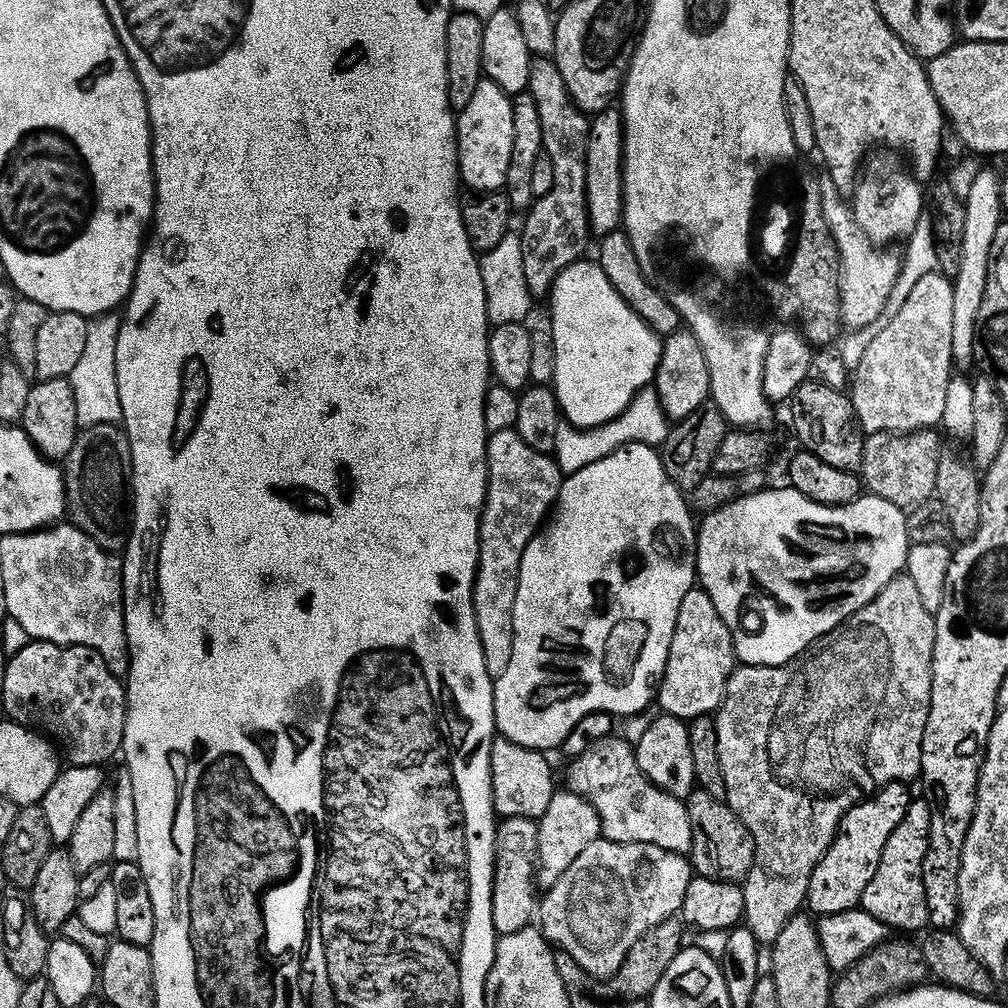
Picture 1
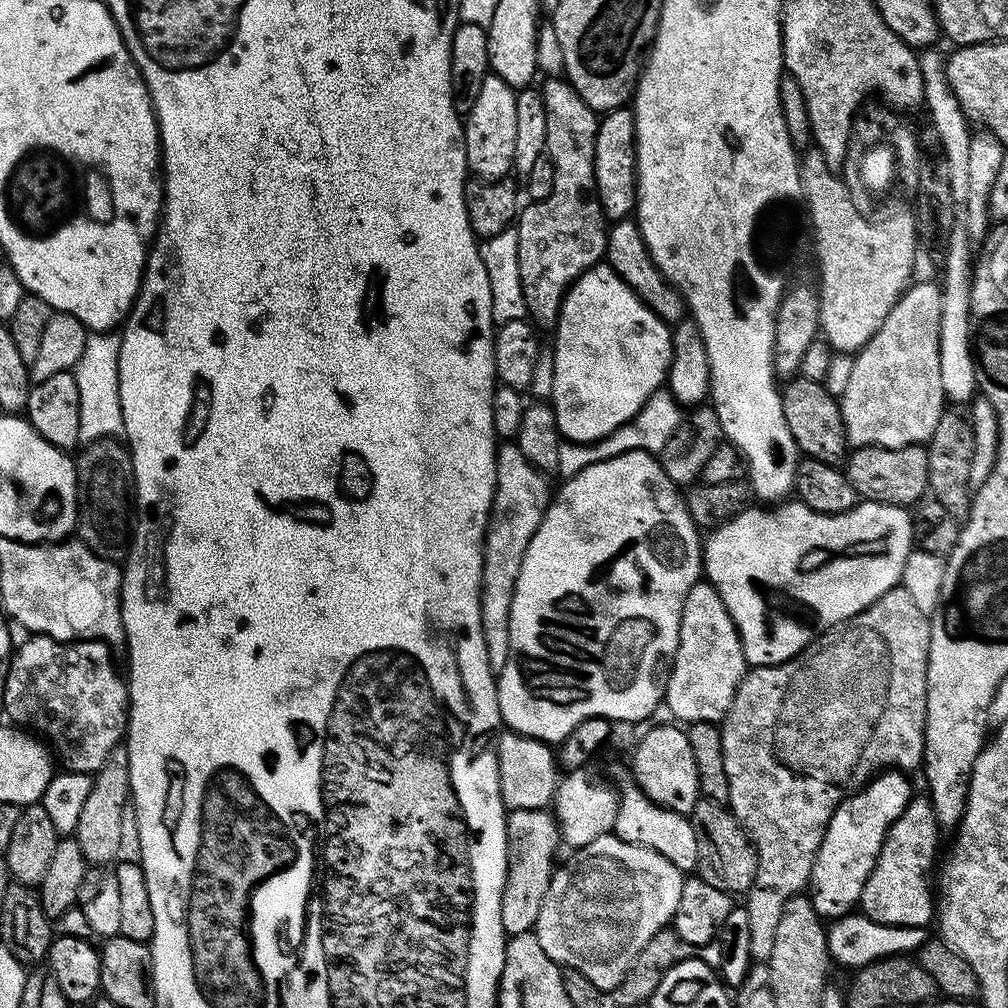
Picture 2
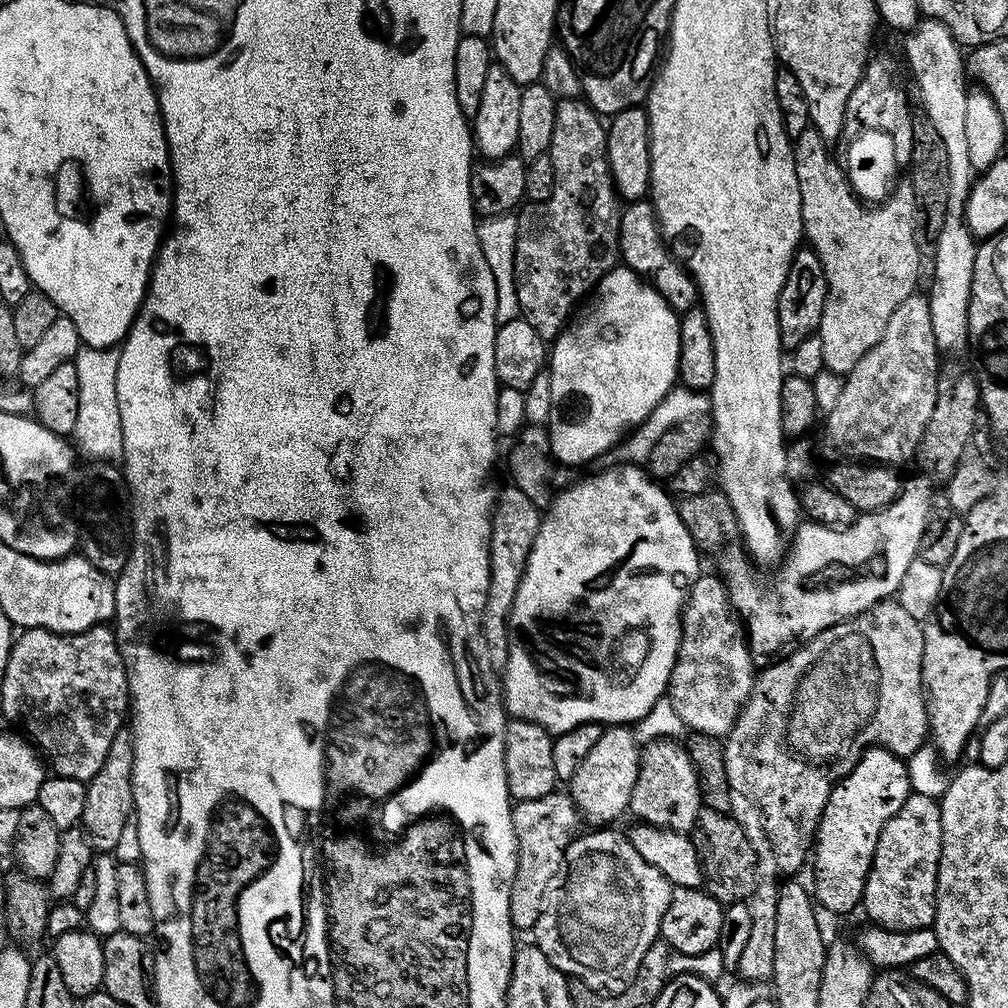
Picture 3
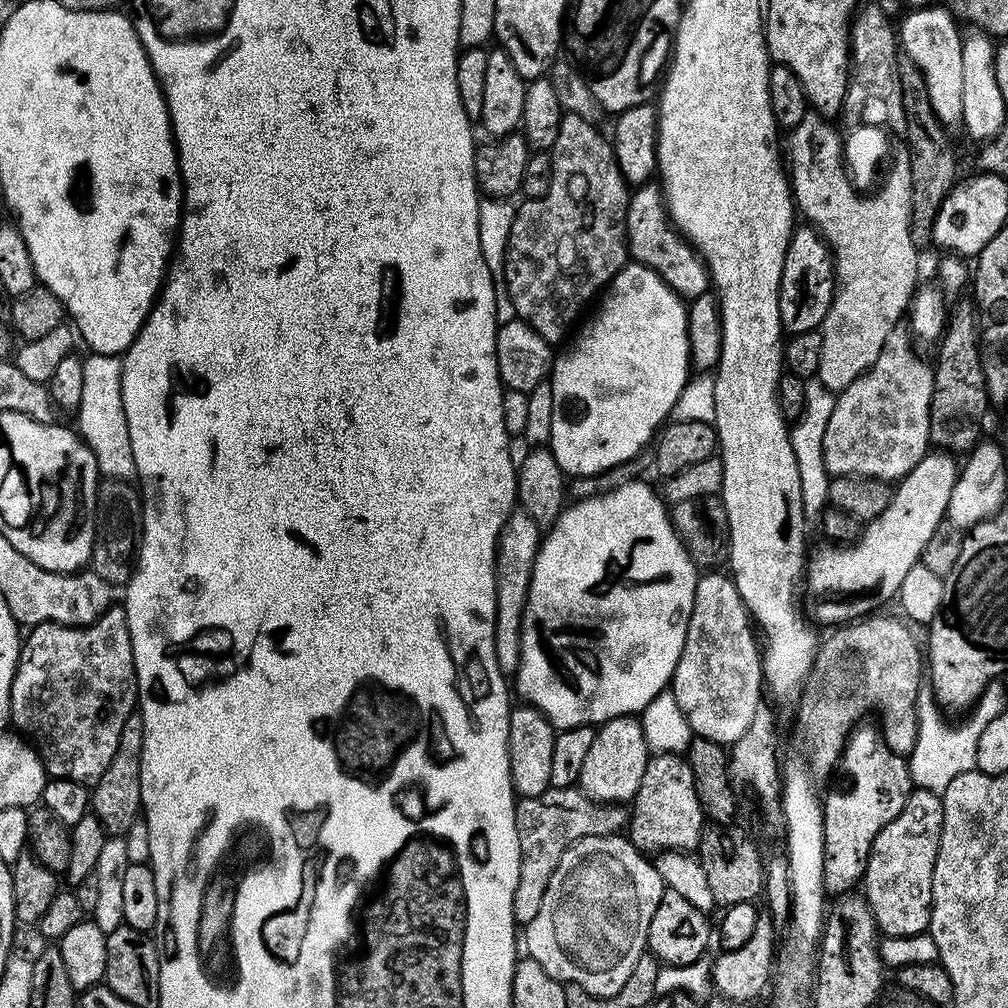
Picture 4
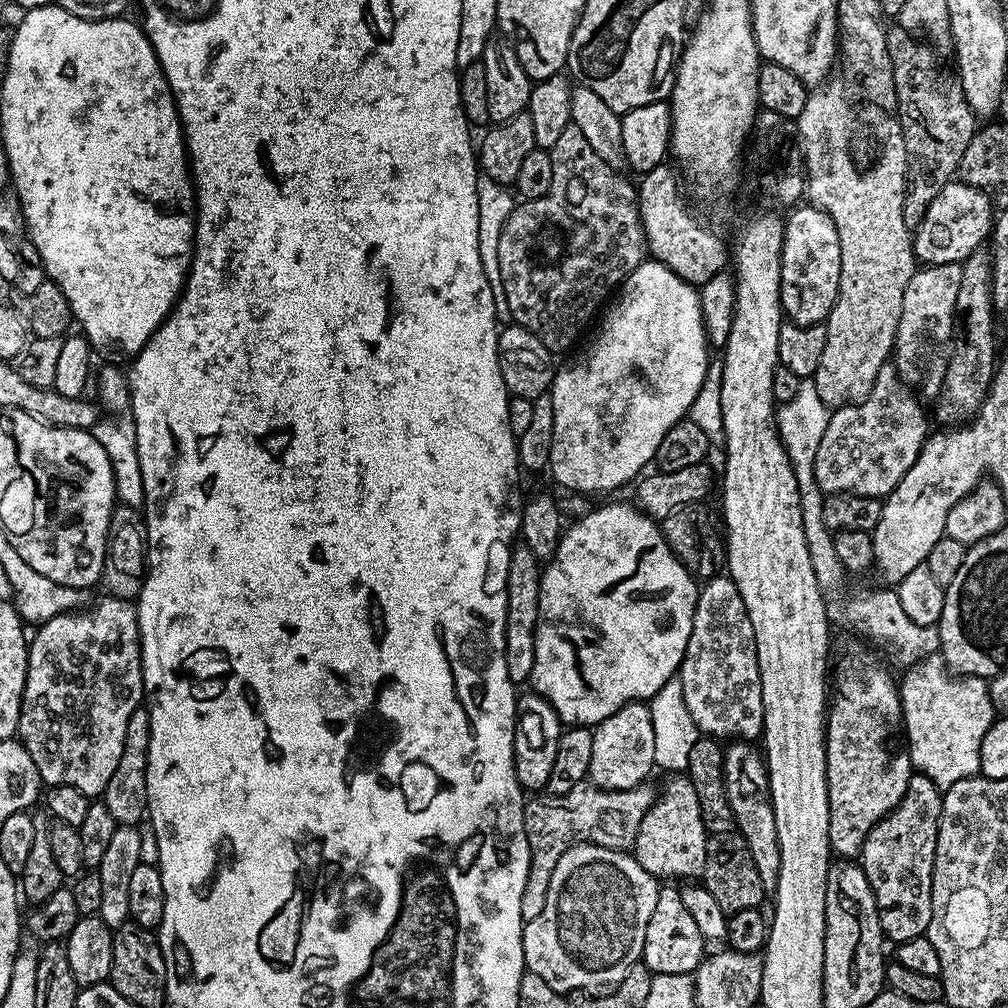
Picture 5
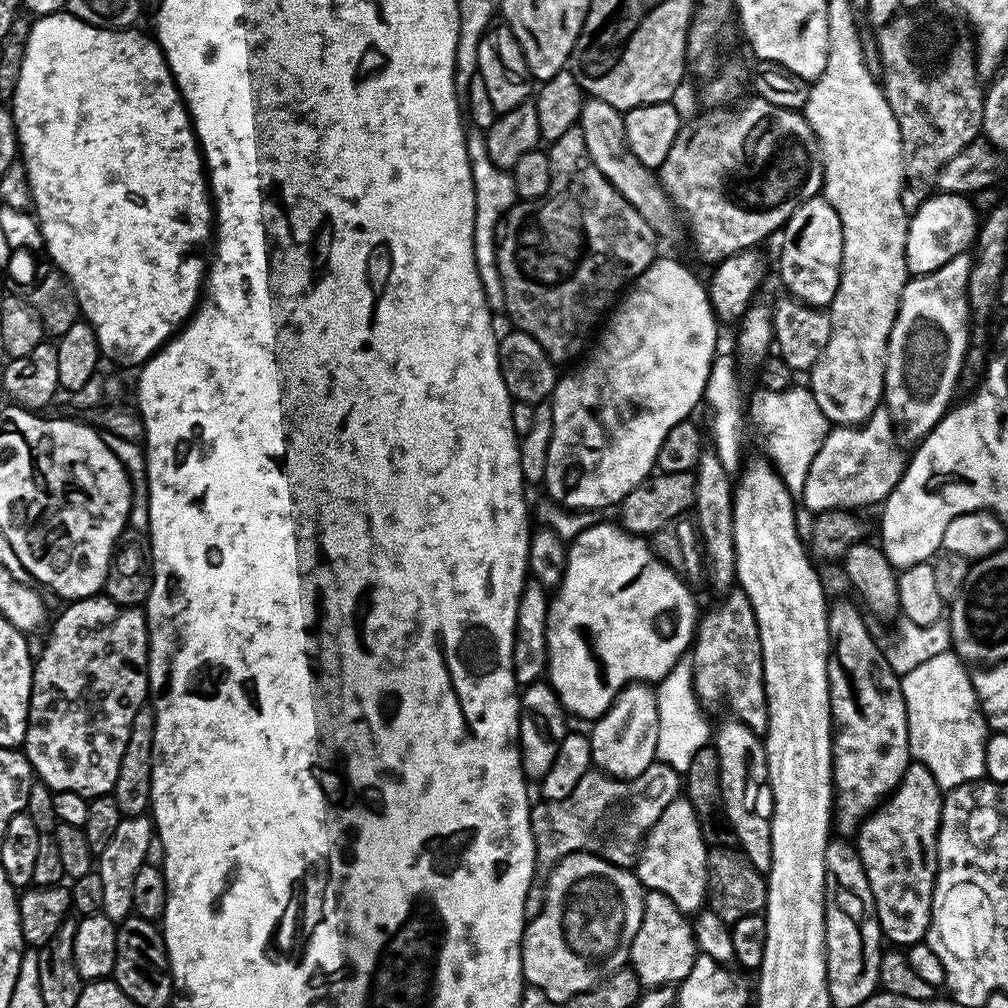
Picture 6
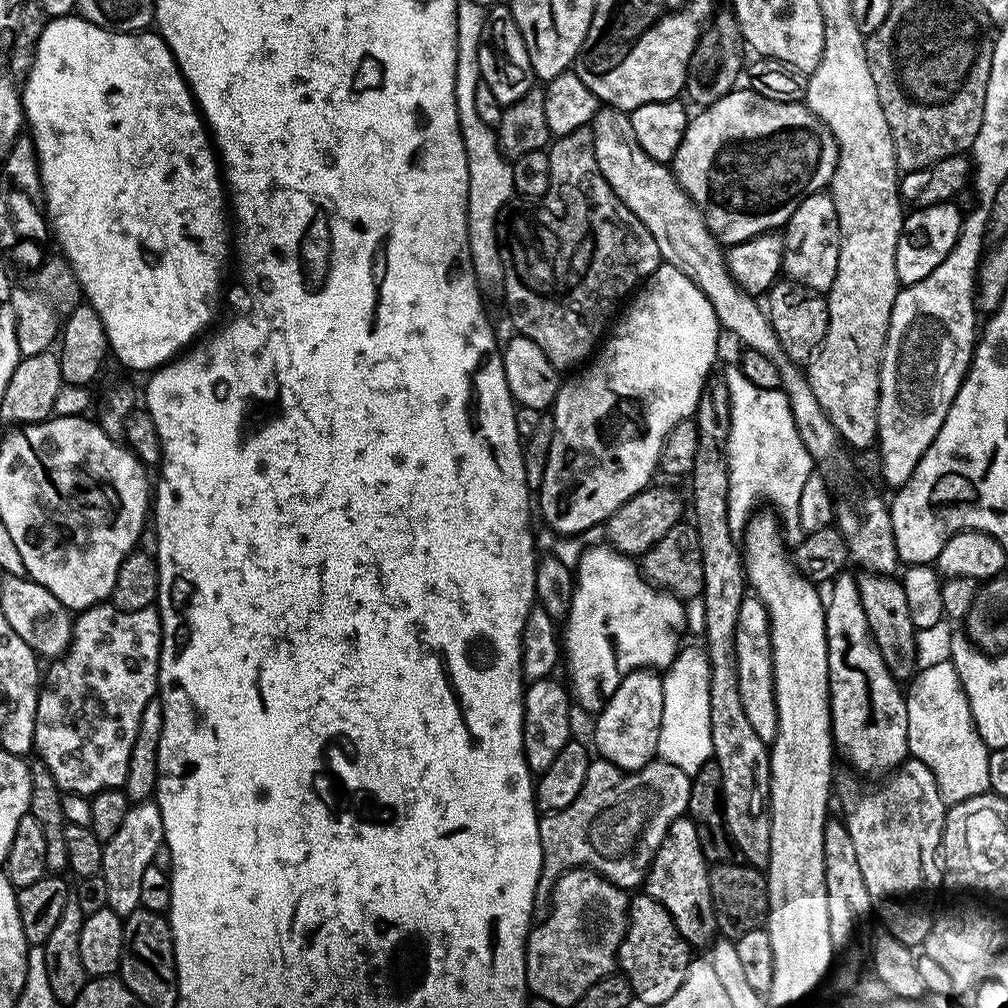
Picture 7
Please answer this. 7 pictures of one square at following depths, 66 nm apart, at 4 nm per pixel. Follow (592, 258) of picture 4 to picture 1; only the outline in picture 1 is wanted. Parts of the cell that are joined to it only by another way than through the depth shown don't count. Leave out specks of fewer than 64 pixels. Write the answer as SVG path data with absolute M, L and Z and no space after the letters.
M551 56L535 57L530 66L526 91L538 105L542 125L542 152L554 165L554 186L550 194L535 197L532 207L523 213L524 229L518 232L522 242L522 274L526 274L533 298L547 297L552 284L588 248L588 207L586 206L586 142L589 117L570 98L566 82Z

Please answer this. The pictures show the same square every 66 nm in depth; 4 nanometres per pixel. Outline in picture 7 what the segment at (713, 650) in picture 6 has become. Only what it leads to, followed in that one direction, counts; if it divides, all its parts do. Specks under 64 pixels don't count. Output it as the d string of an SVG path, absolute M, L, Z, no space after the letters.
M746 596L739 608L735 648L742 710L746 710L746 718L750 718L750 726L754 726L758 738L762 738L764 744L771 745L772 739L776 736L776 699L772 685L772 639L769 634L768 611L755 596Z

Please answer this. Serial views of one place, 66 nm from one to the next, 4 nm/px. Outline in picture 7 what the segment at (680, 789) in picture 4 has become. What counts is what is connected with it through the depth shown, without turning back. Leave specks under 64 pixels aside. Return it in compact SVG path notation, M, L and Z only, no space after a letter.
M677 818L669 825L646 873L647 895L653 896L668 911L678 934L690 946L711 945L718 930L710 898L709 867L709 861L704 859L704 851L698 842L698 830L694 830L694 822Z

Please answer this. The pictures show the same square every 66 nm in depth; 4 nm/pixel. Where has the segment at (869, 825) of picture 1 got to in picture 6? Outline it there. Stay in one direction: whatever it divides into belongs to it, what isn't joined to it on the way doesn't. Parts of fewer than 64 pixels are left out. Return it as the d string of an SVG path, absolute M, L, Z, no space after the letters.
M837 599L828 609L828 693L835 729L832 734L834 828L841 837L852 838L864 819L898 787L909 766L910 753L900 676L888 664L885 649L876 645L864 621L865 613L846 599Z

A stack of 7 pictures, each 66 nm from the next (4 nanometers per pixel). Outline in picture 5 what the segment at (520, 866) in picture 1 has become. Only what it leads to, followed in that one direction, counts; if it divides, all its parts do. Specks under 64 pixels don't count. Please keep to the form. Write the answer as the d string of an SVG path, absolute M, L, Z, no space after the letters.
M585 782L561 796L536 794L525 803L524 829L530 846L530 870L526 874L526 890L522 890L522 918L525 922L542 914L550 874L554 874L558 858L562 858L565 850L577 841L621 850L635 845L638 826L642 826L642 818L646 818L654 799L654 788L652 792L650 785L645 782L630 790L606 790Z

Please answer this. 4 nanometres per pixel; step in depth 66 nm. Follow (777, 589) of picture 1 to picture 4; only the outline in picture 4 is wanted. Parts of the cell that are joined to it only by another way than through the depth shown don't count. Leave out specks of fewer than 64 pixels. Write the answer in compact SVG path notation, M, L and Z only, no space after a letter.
M944 450L929 451L926 456L903 479L895 485L892 501L882 510L878 518L867 521L866 527L855 540L843 546L828 546L820 548L816 553L811 553L806 564L806 608L813 621L821 620L824 624L840 626L845 622L852 622L865 617L873 611L868 600L844 600L844 596L881 596L888 600L899 593L902 578L919 561L924 552L926 542L938 530L938 526L945 523L948 514L948 499L958 475L957 457Z

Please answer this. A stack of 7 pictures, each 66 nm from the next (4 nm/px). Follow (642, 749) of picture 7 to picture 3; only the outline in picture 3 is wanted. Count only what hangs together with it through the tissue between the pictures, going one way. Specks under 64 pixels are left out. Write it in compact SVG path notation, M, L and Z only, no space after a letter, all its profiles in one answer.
M608 726L602 738L586 754L578 774L570 782L570 795L583 819L592 826L608 826L629 811L634 794L634 782L638 782L642 745L636 741L635 731L628 726Z

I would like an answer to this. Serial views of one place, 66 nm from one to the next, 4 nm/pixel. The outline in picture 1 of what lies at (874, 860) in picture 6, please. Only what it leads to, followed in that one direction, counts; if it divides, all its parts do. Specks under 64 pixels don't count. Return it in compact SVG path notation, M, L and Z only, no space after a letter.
M913 798L908 803L906 814L898 826L886 838L886 846L882 846L882 858L878 862L878 870L870 882L866 882L866 890L862 890L859 907L868 912L878 922L888 925L889 929L901 928L901 933L916 934L920 927L928 924L926 910L926 894L922 882L922 862L928 849L930 834L930 810L927 799Z

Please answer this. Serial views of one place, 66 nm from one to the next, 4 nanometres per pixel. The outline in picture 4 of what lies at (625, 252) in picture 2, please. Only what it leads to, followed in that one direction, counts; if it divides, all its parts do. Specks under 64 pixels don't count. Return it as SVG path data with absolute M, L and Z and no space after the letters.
M656 182L641 184L629 195L626 210L626 234L628 235L628 255L633 261L658 274L670 290L680 295L681 300L691 302L698 294L709 291L708 266L700 258L699 252L685 237L676 231L667 207L661 185Z

